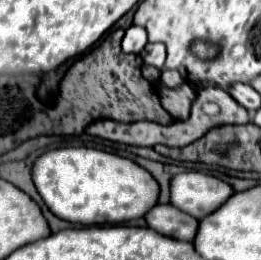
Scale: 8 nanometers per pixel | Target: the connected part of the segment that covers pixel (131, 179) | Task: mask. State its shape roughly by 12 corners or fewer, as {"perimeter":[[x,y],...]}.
{"perimeter":[[91,147],[47,151],[33,181],[81,225],[141,219],[161,193],[135,161]]}

